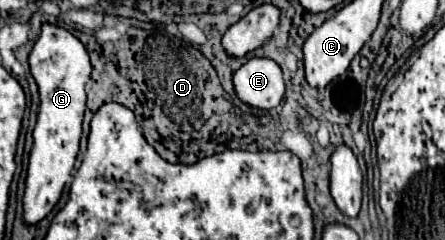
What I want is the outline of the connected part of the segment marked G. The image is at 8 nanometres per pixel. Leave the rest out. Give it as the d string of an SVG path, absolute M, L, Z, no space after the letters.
M43 25L41 35L29 55L31 75L35 77L41 93L41 107L33 131L33 149L29 157L29 171L25 181L23 217L27 223L41 221L59 201L61 191L71 177L81 139L81 125L85 113L85 85L91 75L89 55L83 43L67 29Z

